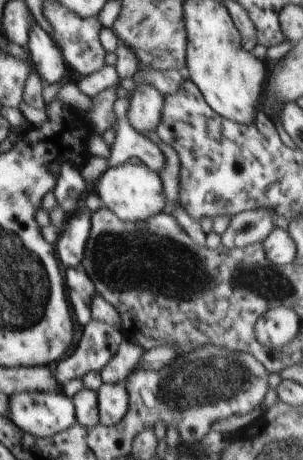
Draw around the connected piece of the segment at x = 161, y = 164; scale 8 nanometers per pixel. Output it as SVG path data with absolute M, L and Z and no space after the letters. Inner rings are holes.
M125 97L117 98L114 104L117 123L113 128L117 131L117 136L107 159L108 169L127 163L131 157L137 157L143 165L159 173L165 169L165 156L157 144L133 129L127 119L129 106L130 99Z

